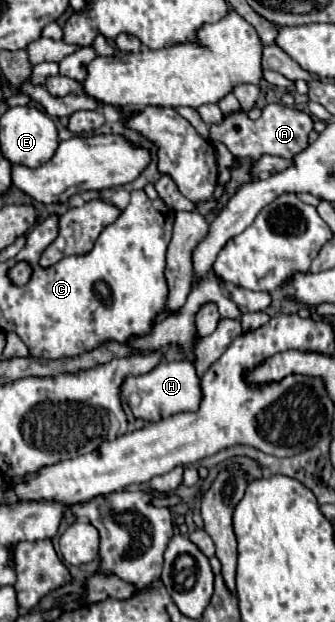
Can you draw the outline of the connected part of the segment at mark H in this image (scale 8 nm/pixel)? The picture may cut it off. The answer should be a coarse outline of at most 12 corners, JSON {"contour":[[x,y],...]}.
{"contour":[[189,361],[129,375],[121,395],[133,415],[157,421],[199,409]]}

